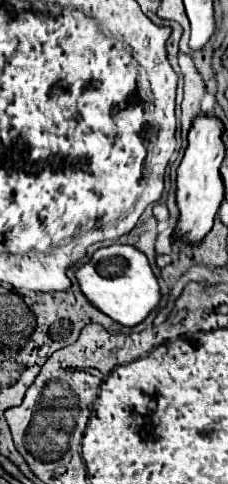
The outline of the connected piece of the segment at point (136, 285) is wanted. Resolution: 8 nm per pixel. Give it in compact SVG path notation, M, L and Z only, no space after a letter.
M111 245L97 249L93 257L75 273L75 277L85 299L95 309L125 327L139 325L159 305L161 299L159 283L151 271L147 257L141 251L135 251L131 245Z

